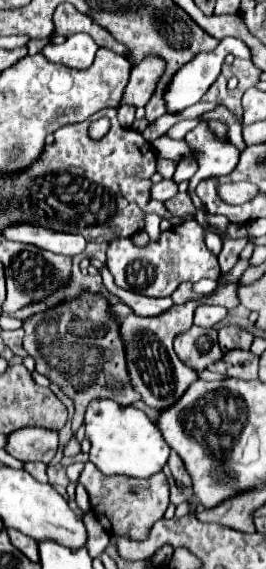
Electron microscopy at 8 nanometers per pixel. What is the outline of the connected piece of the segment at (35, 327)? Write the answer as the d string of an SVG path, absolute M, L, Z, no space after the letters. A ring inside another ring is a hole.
M84 295L74 301L66 301L46 313L32 315L24 321L24 349L34 357L38 373L46 375L56 383L76 407L72 417L72 439L64 447L66 457L80 453L80 443L76 441L76 431L84 421L84 411L94 399L112 399L120 405L130 405L140 399L140 395L128 383L126 359L122 339L118 335L118 321L108 315L108 303L98 295ZM78 337L98 337L98 341L80 341Z

